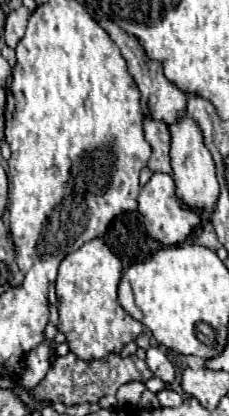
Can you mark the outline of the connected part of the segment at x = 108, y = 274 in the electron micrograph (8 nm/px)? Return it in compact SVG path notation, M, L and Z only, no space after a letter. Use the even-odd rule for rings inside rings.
M92 239L84 243L80 249L68 253L58 269L56 279L56 297L58 297L58 311L60 311L60 325L68 339L70 351L76 353L80 359L92 361L102 359L110 353L120 353L122 347L134 341L146 327L132 319L118 303L118 283L122 277L122 263L120 259L106 247L102 239Z

